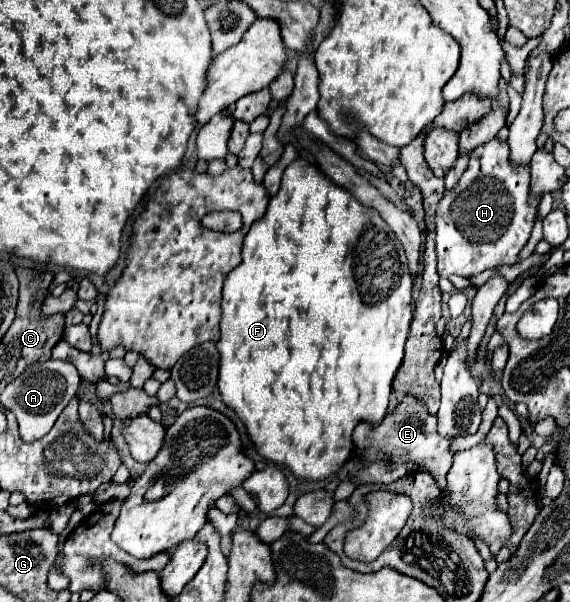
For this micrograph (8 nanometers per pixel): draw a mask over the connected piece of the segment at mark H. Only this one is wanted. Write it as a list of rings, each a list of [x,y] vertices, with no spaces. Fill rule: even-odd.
[[[497,138],[489,140],[487,144],[475,148],[469,158],[469,166],[463,172],[461,180],[453,190],[447,190],[443,200],[437,206],[437,270],[441,278],[457,276],[473,276],[487,268],[495,268],[499,264],[513,266],[519,248],[529,240],[535,212],[537,212],[537,198],[529,196],[529,168],[513,168],[509,164],[509,146],[507,142],[499,142]]]

